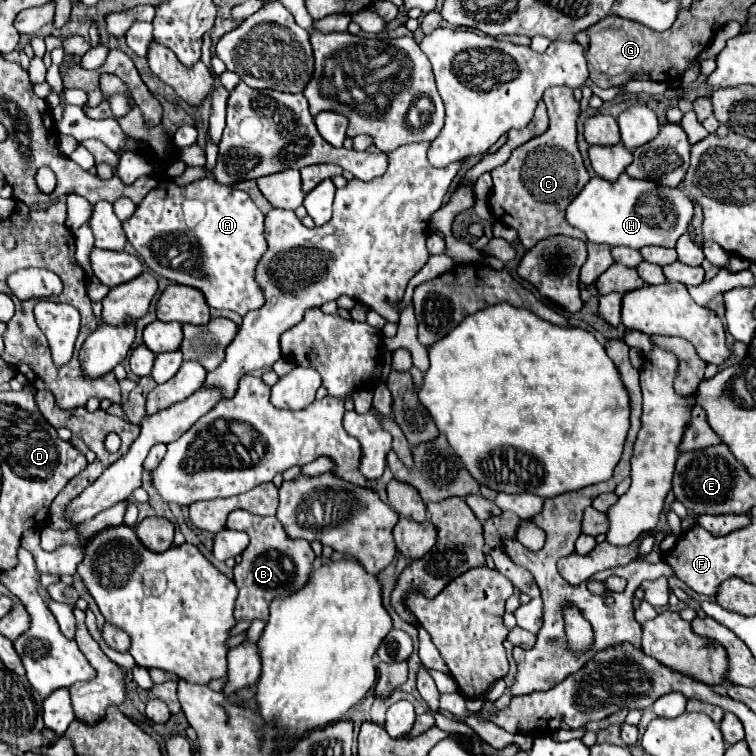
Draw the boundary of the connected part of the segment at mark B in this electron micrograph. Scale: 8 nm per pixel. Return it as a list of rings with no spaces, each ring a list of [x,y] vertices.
[[[234,510],[228,516],[226,528],[230,530],[242,530],[250,536],[248,548],[242,552],[240,562],[234,566],[234,584],[238,588],[236,608],[234,608],[234,620],[268,620],[268,606],[274,598],[284,598],[288,594],[294,594],[302,590],[312,574],[312,562],[314,562],[314,550],[310,548],[310,542],[300,538],[290,538],[280,522],[270,516],[256,516],[246,510]]]

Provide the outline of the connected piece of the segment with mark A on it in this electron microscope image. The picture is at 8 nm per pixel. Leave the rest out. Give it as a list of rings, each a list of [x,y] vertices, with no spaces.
[[[208,176],[186,186],[178,186],[172,178],[162,178],[158,180],[158,186],[152,188],[136,206],[136,212],[124,222],[124,232],[128,242],[134,246],[150,270],[176,284],[186,284],[202,290],[208,306],[228,308],[244,316],[248,310],[260,308],[264,304],[260,286],[256,286],[256,280],[252,278],[252,270],[260,254],[266,250],[264,214],[246,192],[224,186]]]

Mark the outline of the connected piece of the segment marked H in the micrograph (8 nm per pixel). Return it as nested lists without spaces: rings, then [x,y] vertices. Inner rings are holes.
[[[622,174],[616,182],[592,176],[566,208],[566,222],[582,230],[590,242],[634,250],[648,244],[674,248],[676,240],[686,234],[690,218],[692,202],[688,202],[676,188],[662,188],[654,182],[628,178],[628,174]]]

